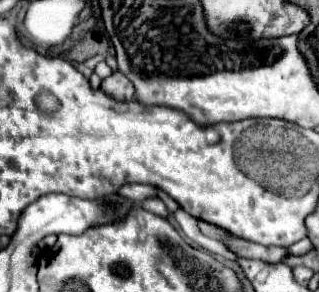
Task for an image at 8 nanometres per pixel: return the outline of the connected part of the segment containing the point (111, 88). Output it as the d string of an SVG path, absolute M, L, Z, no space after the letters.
M114 72L108 78L104 78L102 84L100 84L100 90L106 96L114 98L116 102L130 102L134 98L134 86L132 86L132 82L128 82L126 76L120 74L120 72Z

